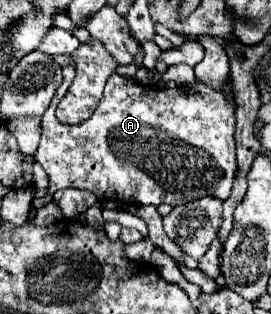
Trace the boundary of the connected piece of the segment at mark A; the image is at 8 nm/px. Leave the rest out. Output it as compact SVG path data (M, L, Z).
M113 73L107 79L105 85L105 93L103 99L99 103L99 107L95 109L95 113L91 115L89 121L85 121L85 127L69 127L63 125L55 119L55 107L57 107L59 99L53 97L49 109L43 115L41 121L41 143L35 151L35 161L41 163L41 167L47 171L49 175L49 191L55 193L59 189L67 189L67 187L75 187L75 189L87 189L91 193L95 193L99 199L103 201L117 201L121 199L121 203L141 203L141 205L159 205L159 203L167 203L167 205L181 205L205 195L213 195L219 199L227 199L231 195L231 187L233 187L233 179L237 173L237 161L235 161L235 113L233 113L233 105L229 101L225 101L225 97L219 91L213 91L209 85L205 83L193 83L193 85L185 85L185 87L175 87L175 89L155 89L153 85L139 85L133 79L127 77L119 77L117 73Z

